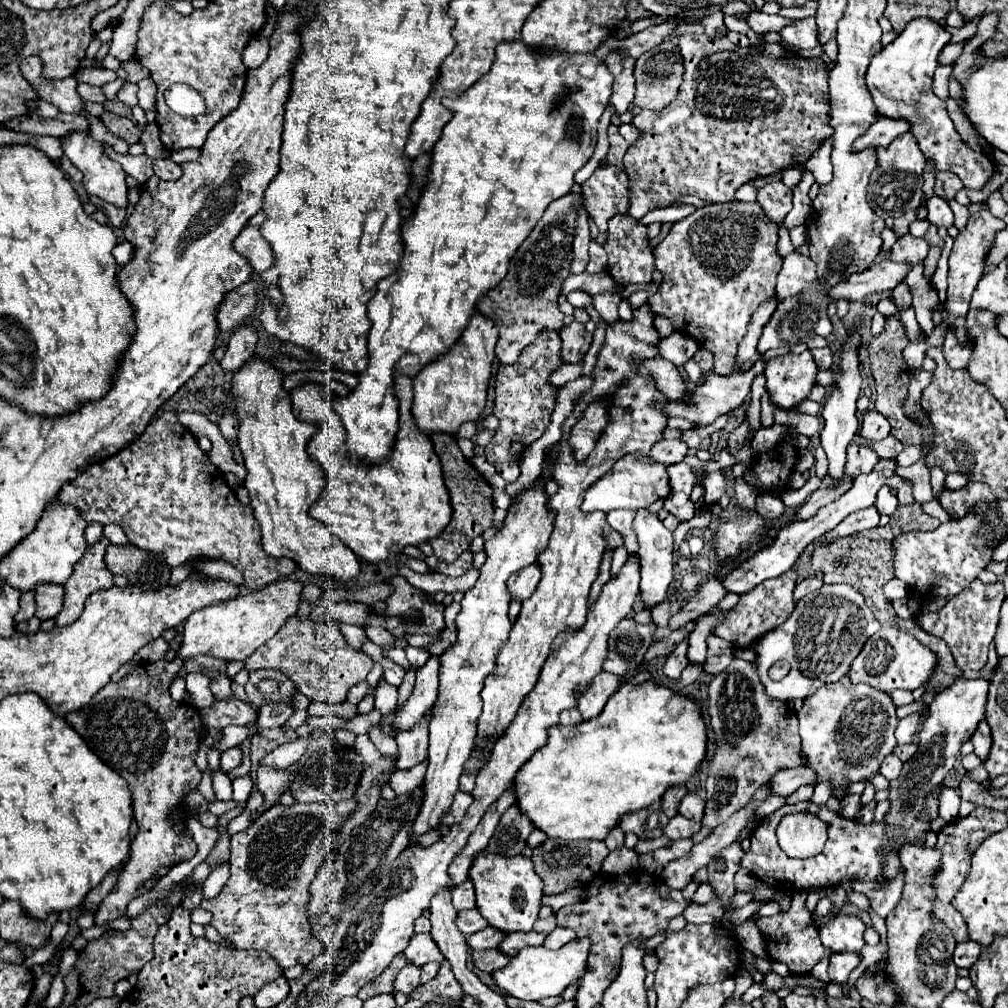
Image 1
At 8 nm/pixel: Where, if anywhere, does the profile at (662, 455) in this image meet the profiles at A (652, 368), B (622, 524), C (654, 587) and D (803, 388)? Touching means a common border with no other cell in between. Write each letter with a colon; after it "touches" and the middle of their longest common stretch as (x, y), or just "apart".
A: apart
B: apart
C: apart
D: apart

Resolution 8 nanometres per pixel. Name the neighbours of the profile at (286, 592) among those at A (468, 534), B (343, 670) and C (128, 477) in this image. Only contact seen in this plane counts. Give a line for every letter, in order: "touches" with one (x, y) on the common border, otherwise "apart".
A: apart
B: touches (270, 638)
C: touches (269, 584)

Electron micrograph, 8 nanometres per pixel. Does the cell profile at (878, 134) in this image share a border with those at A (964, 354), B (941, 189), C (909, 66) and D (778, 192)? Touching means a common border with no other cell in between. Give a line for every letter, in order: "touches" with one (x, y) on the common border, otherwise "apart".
A: apart
B: apart
C: touches (896, 118)
D: apart

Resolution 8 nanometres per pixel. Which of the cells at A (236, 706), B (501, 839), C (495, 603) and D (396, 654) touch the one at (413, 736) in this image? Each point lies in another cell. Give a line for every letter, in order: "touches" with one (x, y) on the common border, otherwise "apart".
A: apart
B: apart
C: touches (428, 733)
D: apart

